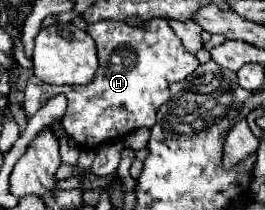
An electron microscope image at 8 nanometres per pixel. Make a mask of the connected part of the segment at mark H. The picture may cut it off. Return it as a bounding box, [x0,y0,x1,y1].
[25,17,197,147]

